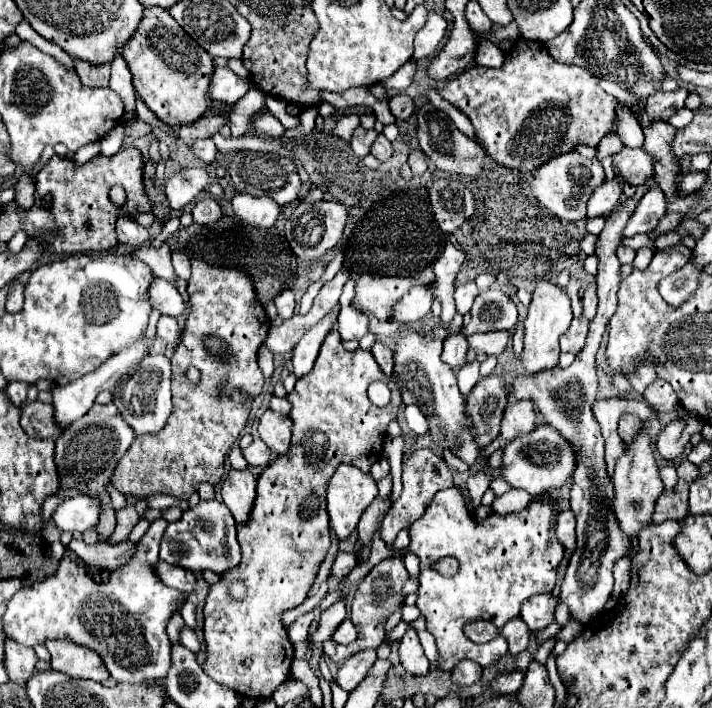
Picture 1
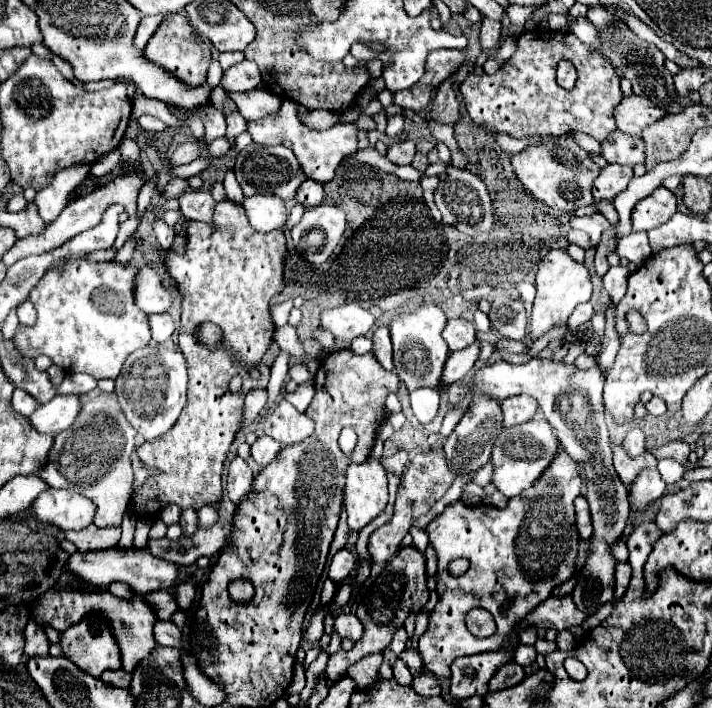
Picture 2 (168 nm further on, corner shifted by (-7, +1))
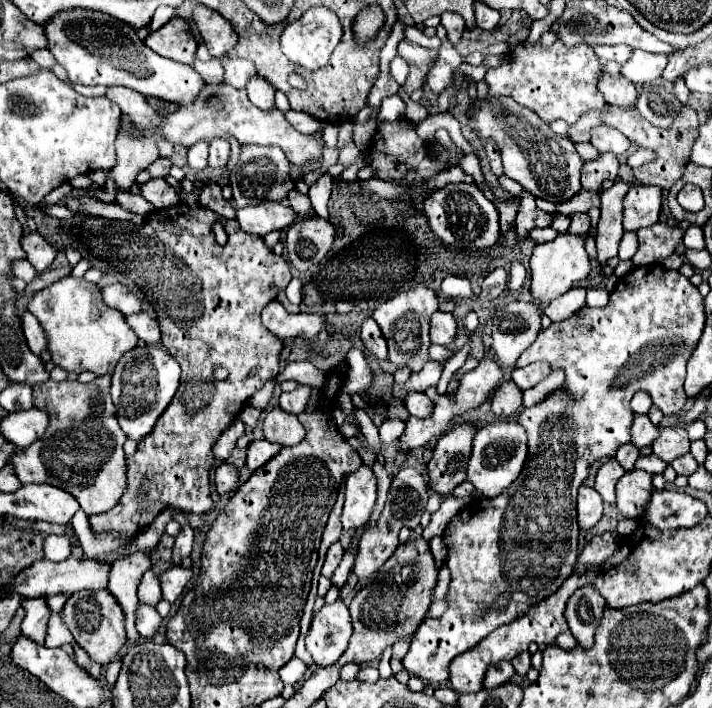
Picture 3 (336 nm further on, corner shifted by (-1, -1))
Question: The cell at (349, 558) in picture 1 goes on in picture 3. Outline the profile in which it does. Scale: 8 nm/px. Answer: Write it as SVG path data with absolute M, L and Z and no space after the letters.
M332 543L328 553L326 553L326 561L324 561L324 567L322 567L322 575L324 577L332 577L334 569L340 565L342 561L342 555L344 555L344 549L340 543Z

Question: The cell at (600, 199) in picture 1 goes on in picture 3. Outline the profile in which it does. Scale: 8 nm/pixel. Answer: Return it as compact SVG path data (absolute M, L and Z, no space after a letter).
M610 153L598 155L594 161L586 161L582 167L582 187L588 191L602 191L602 183L606 179L616 179L618 165L618 157Z

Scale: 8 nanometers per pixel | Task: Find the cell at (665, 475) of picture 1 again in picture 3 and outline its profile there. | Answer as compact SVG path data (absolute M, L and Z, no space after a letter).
M684 425L658 427L658 431L660 431L660 435L654 439L652 449L666 463L670 463L672 459L686 455L690 451L690 439L688 439Z

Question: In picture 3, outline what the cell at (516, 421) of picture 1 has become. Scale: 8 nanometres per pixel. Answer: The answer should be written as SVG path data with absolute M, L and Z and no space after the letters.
M502 383L492 395L492 413L496 417L510 417L522 409L522 391L512 383Z

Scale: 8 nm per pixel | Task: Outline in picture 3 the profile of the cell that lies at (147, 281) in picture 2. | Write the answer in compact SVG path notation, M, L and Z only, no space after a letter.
M114 283L114 285L108 285L102 289L102 299L108 307L124 313L124 315L132 315L132 313L140 313L142 311L142 305L136 297L132 297L132 293L120 285L120 283Z

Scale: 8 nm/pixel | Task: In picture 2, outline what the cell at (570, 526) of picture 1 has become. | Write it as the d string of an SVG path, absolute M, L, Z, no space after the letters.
M576 497L574 501L576 507L576 529L580 539L590 539L592 535L592 523L590 523L590 513L588 513L588 503L584 497Z

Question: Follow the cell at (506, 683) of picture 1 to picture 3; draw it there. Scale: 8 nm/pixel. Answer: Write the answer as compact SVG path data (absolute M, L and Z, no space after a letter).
M496 663L496 665L490 665L488 671L486 671L486 677L484 677L484 689L494 689L494 687L500 687L502 683L510 681L514 677L514 667L512 663Z

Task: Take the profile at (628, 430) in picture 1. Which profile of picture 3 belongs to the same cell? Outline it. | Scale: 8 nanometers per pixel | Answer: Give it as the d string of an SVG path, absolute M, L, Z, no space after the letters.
M626 443L618 449L616 453L616 461L626 469L626 471L632 471L634 469L634 463L638 459L638 449L632 445L632 443Z

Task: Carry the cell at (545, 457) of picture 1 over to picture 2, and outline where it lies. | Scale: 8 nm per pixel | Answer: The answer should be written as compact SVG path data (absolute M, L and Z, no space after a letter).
M528 421L524 425L516 425L510 429L504 429L492 451L492 461L494 461L494 477L492 483L502 491L506 497L516 497L524 489L532 487L536 479L548 469L548 463L556 459L556 453L560 453L558 439L554 435L554 429L548 425L548 421Z

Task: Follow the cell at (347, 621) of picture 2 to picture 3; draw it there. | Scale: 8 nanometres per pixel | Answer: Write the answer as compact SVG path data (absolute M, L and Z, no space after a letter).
M336 599L334 603L324 603L324 607L314 613L310 631L306 635L308 653L312 655L314 663L334 663L346 651L350 635L352 635L352 623L350 623L350 615L348 615L348 609L342 603L342 599Z

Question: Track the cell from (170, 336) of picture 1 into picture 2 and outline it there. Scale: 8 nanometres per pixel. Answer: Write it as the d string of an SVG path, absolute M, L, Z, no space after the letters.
M168 313L150 315L150 331L152 331L152 339L156 343L164 343L174 333L174 319Z

